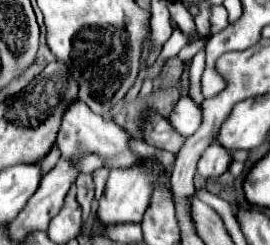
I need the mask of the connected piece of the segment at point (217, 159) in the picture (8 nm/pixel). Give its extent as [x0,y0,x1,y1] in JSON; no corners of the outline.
[198,143,232,179]

